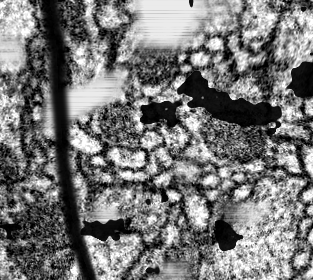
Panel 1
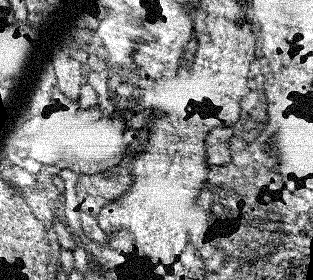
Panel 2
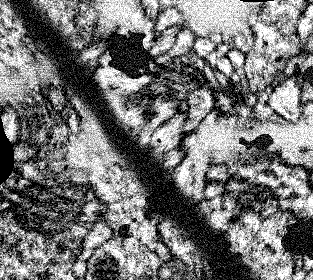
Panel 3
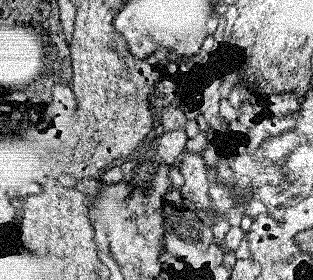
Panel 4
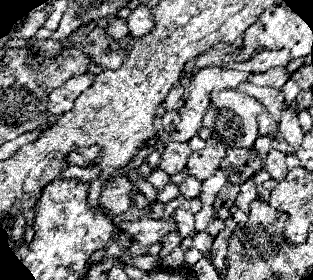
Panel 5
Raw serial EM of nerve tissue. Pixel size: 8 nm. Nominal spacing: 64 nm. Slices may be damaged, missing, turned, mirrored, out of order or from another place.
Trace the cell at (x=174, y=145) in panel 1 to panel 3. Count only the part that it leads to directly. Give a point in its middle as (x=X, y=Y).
(x=189, y=175)

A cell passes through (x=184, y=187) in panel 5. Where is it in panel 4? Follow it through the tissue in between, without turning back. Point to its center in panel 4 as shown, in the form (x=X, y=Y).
(x=196, y=143)

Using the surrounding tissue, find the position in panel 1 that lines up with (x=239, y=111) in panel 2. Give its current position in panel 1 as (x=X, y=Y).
(x=44, y=127)

